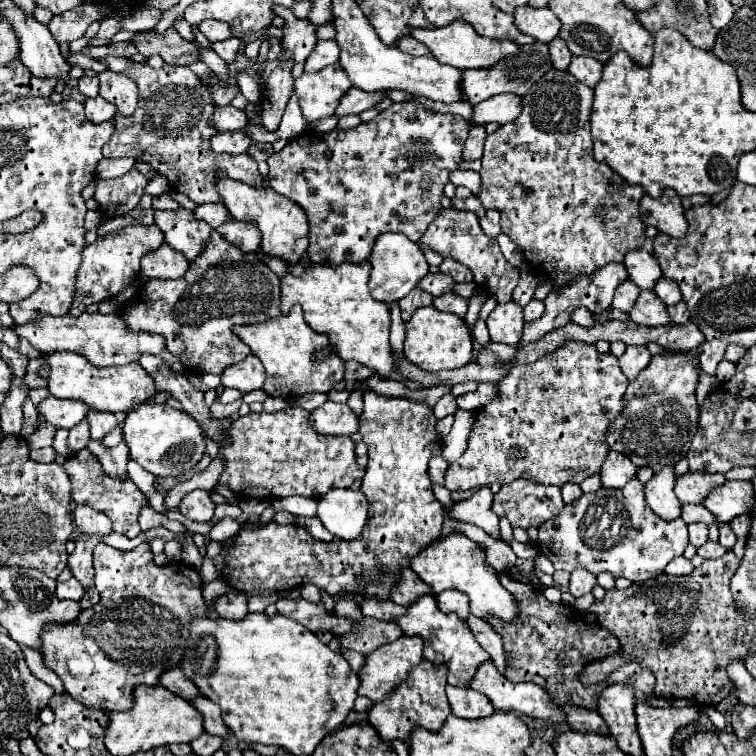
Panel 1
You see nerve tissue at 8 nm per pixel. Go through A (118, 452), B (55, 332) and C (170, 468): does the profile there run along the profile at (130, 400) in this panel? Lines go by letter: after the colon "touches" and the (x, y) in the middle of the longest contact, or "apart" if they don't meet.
A: apart
B: touches (90, 362)
C: touches (138, 405)

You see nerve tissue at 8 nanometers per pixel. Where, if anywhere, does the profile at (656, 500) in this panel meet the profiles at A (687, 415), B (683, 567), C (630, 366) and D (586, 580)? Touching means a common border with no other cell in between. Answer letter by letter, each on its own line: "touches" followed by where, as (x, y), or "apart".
A: touches (663, 467)
B: apart
C: apart
D: apart

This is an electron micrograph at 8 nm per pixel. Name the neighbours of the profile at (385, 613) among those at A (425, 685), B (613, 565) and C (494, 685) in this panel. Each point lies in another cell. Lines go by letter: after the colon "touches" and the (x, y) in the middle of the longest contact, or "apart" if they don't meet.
A: apart
B: apart
C: apart

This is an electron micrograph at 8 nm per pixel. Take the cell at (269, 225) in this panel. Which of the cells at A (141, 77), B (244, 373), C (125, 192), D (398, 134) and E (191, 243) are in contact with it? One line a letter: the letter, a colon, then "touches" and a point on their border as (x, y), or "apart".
A: touches (233, 179)
B: apart
C: apart
D: touches (303, 212)
E: apart

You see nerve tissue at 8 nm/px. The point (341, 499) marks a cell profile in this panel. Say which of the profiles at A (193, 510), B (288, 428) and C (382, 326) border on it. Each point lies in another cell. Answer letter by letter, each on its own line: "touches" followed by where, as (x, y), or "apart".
A: apart
B: touches (332, 489)
C: apart

